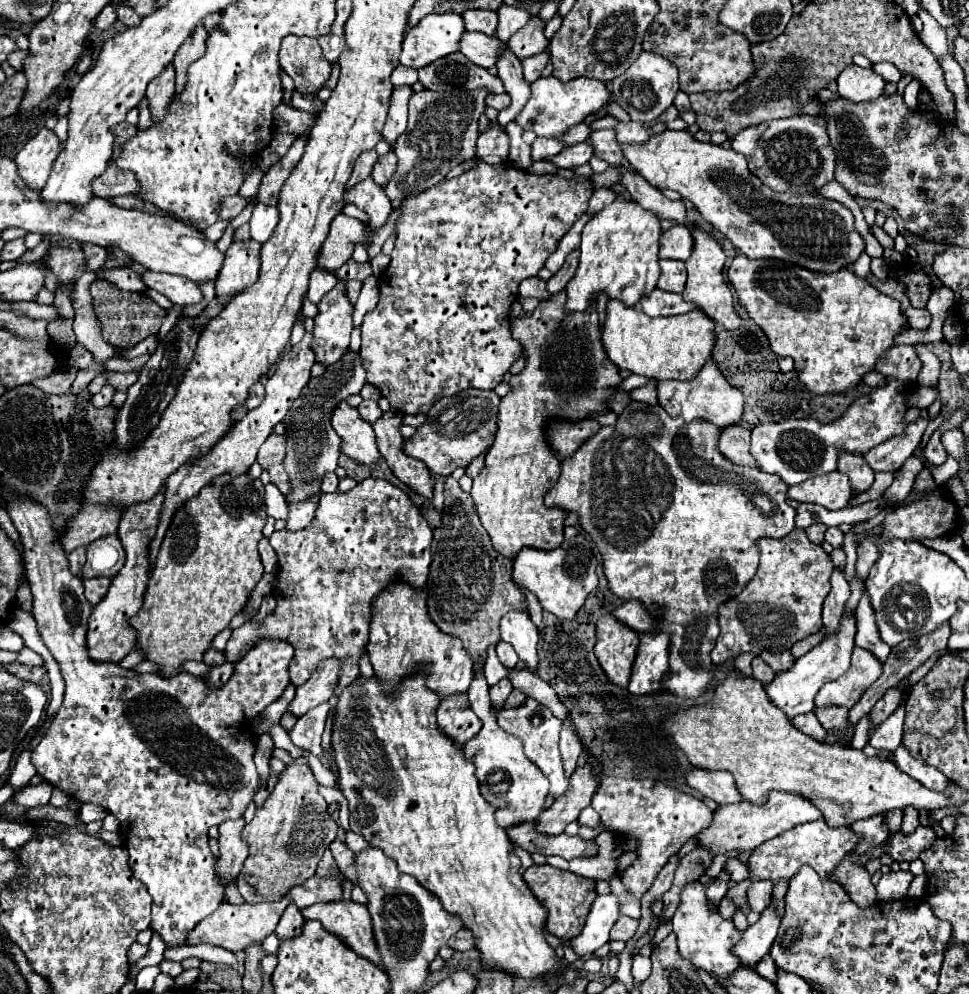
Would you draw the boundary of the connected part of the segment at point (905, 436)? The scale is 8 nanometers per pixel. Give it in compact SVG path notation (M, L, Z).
M919 417L915 423L909 423L901 435L891 437L889 441L881 443L879 447L873 447L865 455L869 467L873 471L895 473L905 463L905 459L913 455L913 451L919 445L929 421L931 421L931 417Z

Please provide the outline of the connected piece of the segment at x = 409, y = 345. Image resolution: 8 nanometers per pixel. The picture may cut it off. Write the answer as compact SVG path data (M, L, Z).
M509 161L501 163L499 167L479 163L473 169L461 173L459 177L453 177L449 181L441 181L439 185L423 191L417 197L409 197L401 205L401 217L397 221L397 241L395 249L391 253L391 263L379 277L379 303L373 311L369 311L363 317L361 325L361 359L363 359L363 369L367 371L367 383L375 385L383 397L389 399L391 407L397 409L399 413L427 413L435 399L455 395L465 389L495 389L503 375L509 371L509 367L523 357L523 347L519 341L511 337L509 331L509 309L513 301L517 299L517 289L519 283L527 277L535 277L547 257L557 249L557 243L563 239L563 235L573 227L573 223L587 211L589 197L593 193L593 181L591 177L573 177L565 179L561 175L531 175L529 171L519 171L513 167Z

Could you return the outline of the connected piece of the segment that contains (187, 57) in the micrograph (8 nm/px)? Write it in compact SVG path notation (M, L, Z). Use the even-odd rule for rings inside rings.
M197 23L195 31L183 41L183 45L179 47L179 51L175 53L175 71L177 71L177 93L183 91L185 81L187 81L187 67L197 61L203 51L205 51L205 39L207 39L207 31L203 27L203 23Z

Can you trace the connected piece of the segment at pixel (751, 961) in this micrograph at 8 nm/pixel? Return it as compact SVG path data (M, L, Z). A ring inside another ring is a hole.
M769 905L763 913L761 919L751 925L739 939L739 943L733 945L731 953L739 957L743 967L755 967L771 949L777 929L779 929L781 919L775 913L775 907Z

